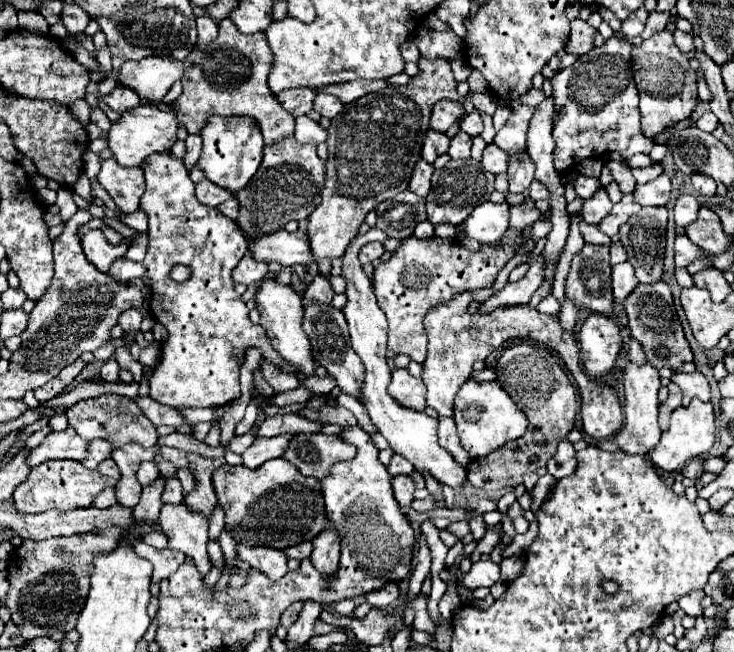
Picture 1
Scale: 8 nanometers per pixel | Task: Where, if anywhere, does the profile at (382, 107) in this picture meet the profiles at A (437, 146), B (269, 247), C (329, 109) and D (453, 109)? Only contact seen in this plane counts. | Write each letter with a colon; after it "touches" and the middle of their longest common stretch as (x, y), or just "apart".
A: touches (422, 142)
B: touches (309, 245)
C: touches (339, 112)
D: touches (439, 100)

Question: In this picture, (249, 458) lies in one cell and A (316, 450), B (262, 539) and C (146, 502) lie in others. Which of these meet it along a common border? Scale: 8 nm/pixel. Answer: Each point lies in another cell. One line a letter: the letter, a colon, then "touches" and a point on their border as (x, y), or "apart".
A: touches (287, 446)
B: touches (262, 463)
C: apart

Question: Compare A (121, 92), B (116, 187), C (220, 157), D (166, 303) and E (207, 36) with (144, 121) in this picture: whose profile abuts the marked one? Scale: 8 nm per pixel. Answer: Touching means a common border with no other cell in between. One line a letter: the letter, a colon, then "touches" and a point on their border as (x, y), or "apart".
A: touches (131, 108)
B: touches (125, 166)
C: apart
D: touches (153, 154)
E: apart

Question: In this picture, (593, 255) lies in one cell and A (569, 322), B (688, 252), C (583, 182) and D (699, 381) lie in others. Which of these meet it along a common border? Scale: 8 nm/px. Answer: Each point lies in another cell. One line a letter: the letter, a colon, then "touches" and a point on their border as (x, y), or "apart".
A: touches (575, 302)
B: apart
C: apart
D: apart

